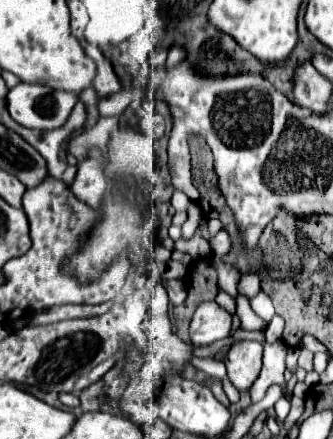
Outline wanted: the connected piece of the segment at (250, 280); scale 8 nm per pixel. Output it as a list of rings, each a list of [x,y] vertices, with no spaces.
[[[248,272],[246,282],[238,284],[238,292],[246,294],[248,298],[254,298],[258,294],[258,290],[260,290],[260,278],[258,278],[256,272]]]

